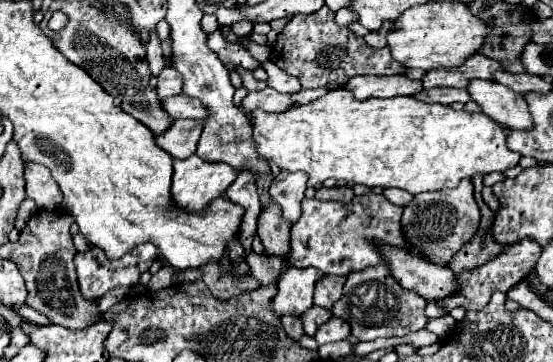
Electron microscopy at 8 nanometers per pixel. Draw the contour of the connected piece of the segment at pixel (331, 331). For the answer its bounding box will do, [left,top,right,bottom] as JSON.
[315,318,351,346]

